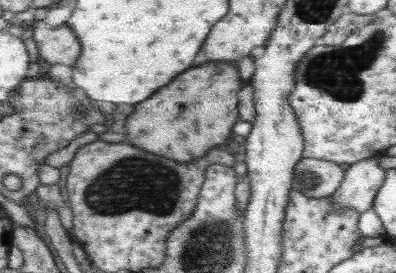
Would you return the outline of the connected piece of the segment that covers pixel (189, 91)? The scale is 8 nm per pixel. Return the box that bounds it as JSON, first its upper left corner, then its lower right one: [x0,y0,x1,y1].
[125,62,247,164]

